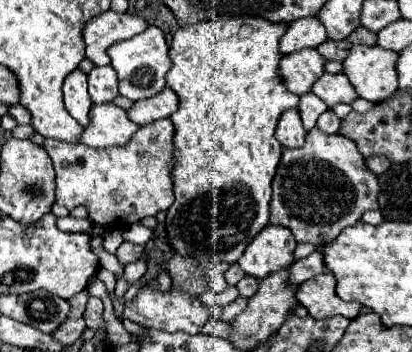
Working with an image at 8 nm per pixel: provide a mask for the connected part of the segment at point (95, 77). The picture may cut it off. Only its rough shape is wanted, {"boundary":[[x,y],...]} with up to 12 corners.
{"boundary":[[110,65],[88,73],[92,103],[110,103],[118,95],[118,79]]}

